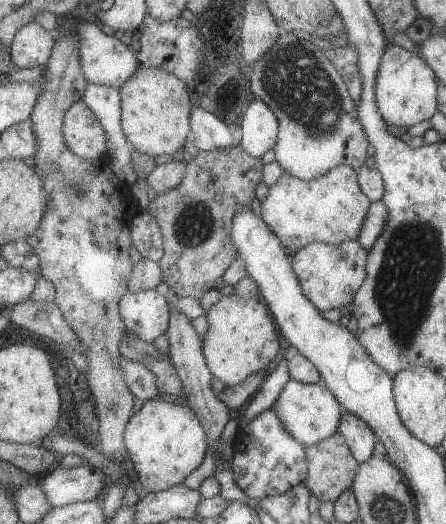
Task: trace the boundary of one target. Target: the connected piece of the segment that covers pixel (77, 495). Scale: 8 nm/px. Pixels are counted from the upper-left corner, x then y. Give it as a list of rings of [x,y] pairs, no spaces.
[[[59,464],[38,486],[51,507],[63,507],[80,501],[94,501],[106,484],[105,474],[92,466],[64,468]]]

